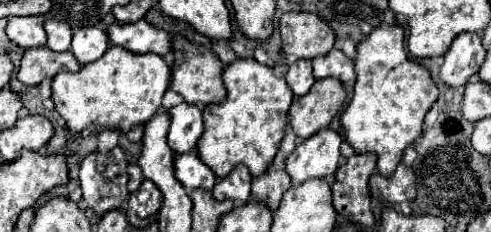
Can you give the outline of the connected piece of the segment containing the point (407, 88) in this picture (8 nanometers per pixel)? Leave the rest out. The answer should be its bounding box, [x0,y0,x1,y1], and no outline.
[341,25,437,175]

